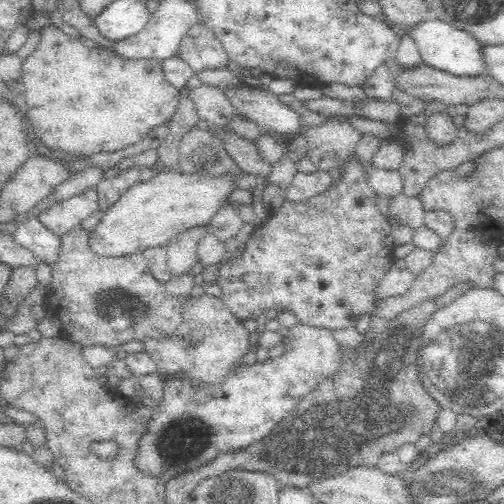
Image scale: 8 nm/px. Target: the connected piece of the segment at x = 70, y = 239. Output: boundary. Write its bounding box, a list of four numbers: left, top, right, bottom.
[47,225,183,348]

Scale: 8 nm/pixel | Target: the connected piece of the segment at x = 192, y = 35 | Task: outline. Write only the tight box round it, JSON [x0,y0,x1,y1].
[176,24,230,72]

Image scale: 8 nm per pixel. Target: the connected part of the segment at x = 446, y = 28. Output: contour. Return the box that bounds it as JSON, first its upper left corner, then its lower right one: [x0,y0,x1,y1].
[410,17,484,76]

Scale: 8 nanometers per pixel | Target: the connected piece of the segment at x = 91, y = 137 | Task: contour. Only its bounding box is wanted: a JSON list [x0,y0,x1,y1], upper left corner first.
[21,25,181,156]

